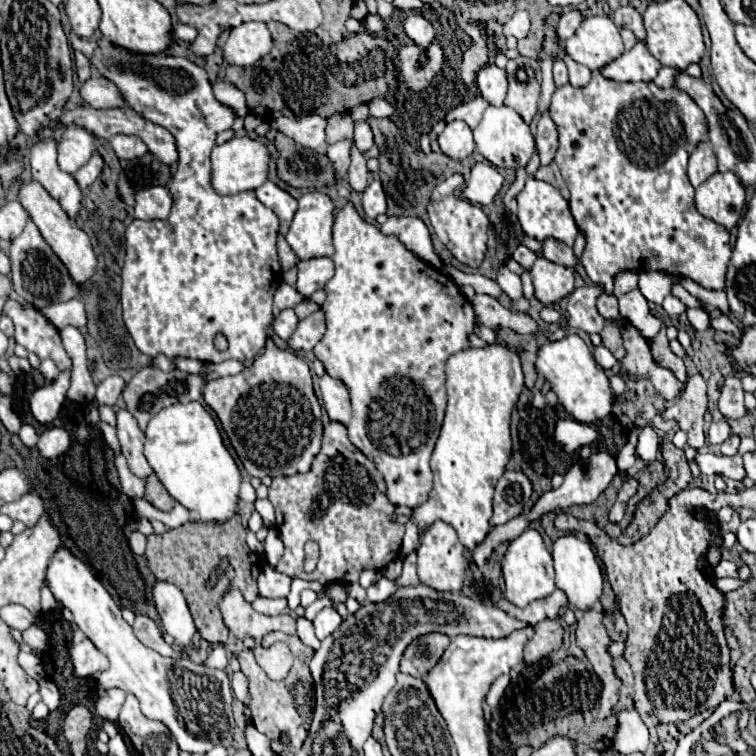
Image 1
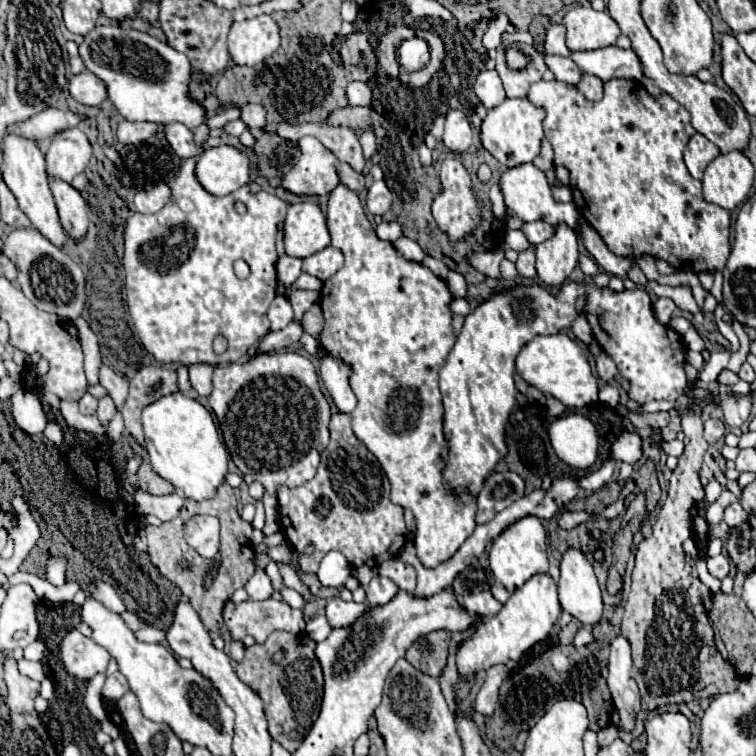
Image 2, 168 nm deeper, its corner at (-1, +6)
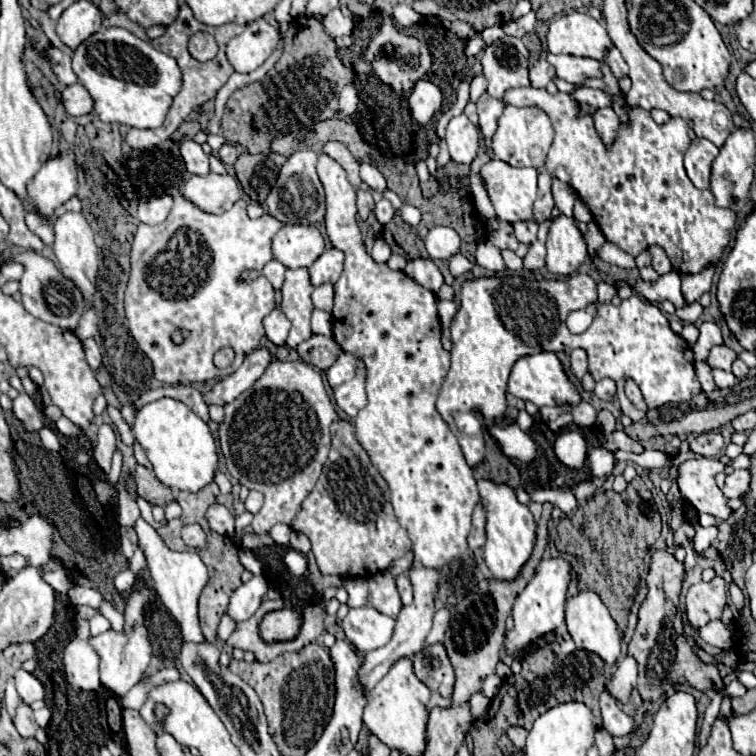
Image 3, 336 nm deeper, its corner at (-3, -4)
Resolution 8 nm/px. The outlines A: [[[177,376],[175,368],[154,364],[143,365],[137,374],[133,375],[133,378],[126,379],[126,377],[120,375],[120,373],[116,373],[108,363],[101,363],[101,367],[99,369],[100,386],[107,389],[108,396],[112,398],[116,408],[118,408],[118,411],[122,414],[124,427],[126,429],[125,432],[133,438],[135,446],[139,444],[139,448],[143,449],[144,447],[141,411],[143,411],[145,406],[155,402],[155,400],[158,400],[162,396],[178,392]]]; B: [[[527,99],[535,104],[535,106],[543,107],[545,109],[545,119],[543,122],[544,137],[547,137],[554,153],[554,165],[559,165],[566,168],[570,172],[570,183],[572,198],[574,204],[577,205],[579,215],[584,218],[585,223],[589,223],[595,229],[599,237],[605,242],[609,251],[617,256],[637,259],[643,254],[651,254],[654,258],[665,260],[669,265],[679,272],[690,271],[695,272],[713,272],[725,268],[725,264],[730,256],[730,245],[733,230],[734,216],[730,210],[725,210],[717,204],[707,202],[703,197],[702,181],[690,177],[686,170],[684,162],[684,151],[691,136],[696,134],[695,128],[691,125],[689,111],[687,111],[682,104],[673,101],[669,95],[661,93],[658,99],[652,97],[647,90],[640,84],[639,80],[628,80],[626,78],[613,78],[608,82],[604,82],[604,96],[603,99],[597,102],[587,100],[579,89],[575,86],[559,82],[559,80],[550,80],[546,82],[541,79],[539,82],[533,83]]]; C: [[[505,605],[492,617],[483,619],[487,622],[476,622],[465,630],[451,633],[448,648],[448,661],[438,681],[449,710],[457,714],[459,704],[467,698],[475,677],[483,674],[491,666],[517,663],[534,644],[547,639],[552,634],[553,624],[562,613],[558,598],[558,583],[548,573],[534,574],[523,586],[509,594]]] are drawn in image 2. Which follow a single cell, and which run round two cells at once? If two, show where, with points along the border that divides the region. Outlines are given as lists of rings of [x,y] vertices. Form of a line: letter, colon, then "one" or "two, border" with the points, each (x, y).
A: two, border (128, 379), (126, 398), (118, 409)
B: one
C: two, border (479, 622), (458, 646), (455, 654), (457, 671), (462, 676), (465, 674), (475, 675)

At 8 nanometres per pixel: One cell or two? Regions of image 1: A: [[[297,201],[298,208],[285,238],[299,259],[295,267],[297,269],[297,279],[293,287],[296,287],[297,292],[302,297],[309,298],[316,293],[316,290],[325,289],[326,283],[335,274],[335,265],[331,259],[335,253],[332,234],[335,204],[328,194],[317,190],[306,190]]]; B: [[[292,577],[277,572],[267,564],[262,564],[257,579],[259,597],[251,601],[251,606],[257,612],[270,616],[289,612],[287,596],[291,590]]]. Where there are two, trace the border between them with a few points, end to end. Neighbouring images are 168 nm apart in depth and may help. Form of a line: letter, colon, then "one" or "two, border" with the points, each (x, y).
A: two, border (330, 258), (327, 256), (316, 256), (299, 260)
B: two, border (259, 597), (283, 597), (286, 599)

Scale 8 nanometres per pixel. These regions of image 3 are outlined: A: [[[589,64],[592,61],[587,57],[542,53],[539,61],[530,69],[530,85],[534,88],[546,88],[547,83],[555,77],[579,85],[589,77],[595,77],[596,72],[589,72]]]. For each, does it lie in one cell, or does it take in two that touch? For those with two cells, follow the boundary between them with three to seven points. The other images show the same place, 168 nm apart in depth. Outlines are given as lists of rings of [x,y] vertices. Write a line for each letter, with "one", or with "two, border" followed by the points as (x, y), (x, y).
A: two, border (546, 53), (546, 60), (554, 68), (556, 76)

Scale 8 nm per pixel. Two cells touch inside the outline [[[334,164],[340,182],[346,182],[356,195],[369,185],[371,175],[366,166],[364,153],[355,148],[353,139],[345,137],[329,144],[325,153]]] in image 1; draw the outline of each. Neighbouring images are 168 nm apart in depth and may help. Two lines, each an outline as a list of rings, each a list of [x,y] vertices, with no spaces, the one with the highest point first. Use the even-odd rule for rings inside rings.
[[[345,137],[344,139],[338,139],[333,144],[329,144],[325,153],[334,164],[340,182],[346,182],[353,147],[355,147],[353,139]]]
[[[353,147],[351,150],[351,163],[347,171],[346,183],[351,187],[356,195],[360,195],[366,190],[369,185],[371,175],[366,166],[367,160],[364,153],[360,152],[358,148]]]

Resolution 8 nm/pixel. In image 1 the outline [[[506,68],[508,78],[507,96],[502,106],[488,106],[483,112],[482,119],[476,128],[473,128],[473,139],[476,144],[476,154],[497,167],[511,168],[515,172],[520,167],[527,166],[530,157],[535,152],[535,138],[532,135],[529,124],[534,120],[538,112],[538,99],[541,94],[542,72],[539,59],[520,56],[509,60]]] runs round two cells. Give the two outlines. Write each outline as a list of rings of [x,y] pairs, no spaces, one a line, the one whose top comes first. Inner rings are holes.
[[[521,55],[509,60],[505,67],[509,86],[503,105],[513,108],[521,120],[529,125],[538,112],[541,94],[542,72],[539,59]]]
[[[488,106],[483,112],[482,119],[476,128],[473,128],[473,139],[476,144],[476,154],[497,167],[497,169],[506,171],[504,168],[511,168],[515,172],[520,167],[527,166],[530,157],[535,152],[535,138],[532,135],[530,127],[521,120],[520,115],[513,108],[508,106]]]

